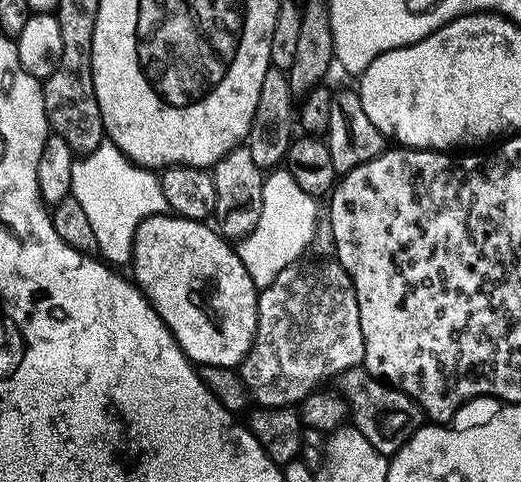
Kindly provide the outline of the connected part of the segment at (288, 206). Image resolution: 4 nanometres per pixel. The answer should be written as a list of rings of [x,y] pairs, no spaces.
[[[277,167],[265,176],[262,187],[262,215],[244,237],[235,242],[234,248],[238,259],[242,259],[242,267],[250,271],[250,279],[254,279],[257,290],[270,287],[286,266],[294,264],[305,256],[308,244],[316,237],[316,220],[321,220],[322,209],[317,198],[311,197],[298,183],[292,181],[287,168]]]

